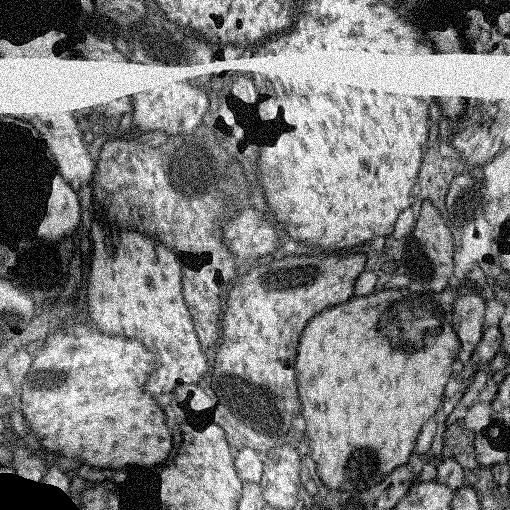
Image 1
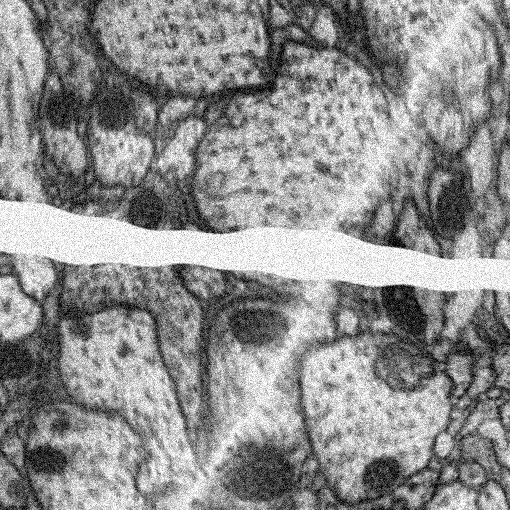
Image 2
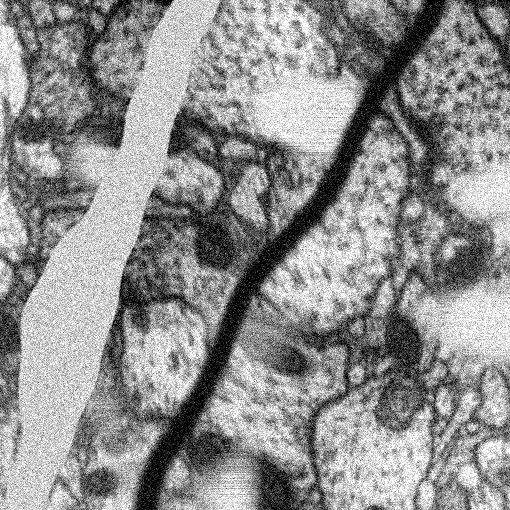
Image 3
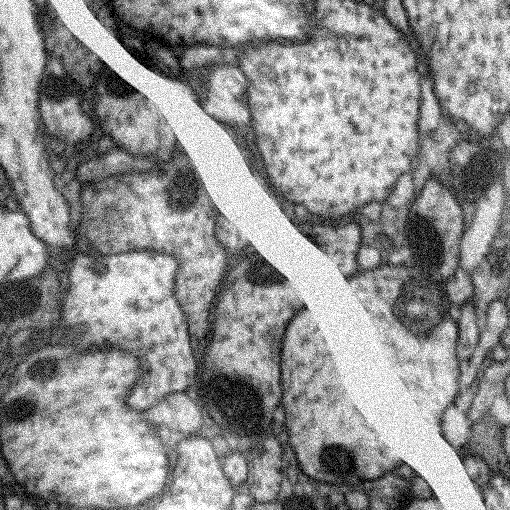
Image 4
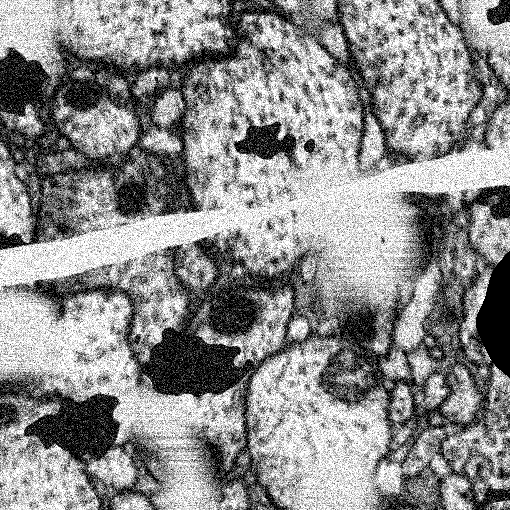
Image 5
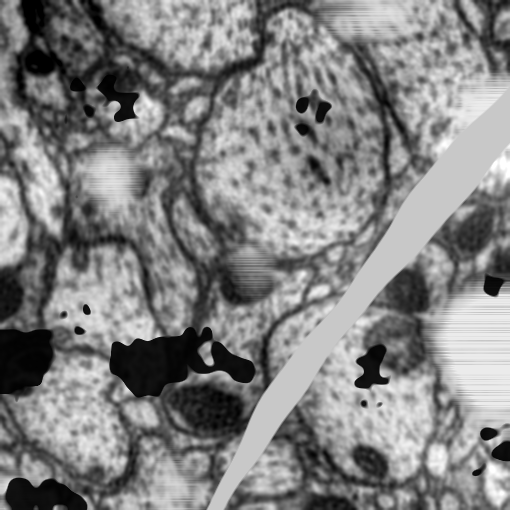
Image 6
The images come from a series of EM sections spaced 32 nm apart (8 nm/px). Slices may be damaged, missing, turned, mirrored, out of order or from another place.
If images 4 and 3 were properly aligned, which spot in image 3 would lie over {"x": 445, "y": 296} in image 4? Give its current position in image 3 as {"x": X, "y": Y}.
{"x": 421, "y": 387}

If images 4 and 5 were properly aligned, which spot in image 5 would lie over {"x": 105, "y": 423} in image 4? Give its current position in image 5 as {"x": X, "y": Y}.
{"x": 55, "y": 469}

